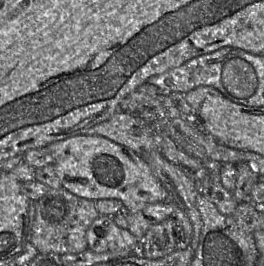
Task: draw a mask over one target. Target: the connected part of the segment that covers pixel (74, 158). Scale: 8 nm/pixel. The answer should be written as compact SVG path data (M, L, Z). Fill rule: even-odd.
M75 135L75 136L68 137L64 140L53 142L45 147L50 151L50 153L54 157L53 166L54 166L55 172L62 184L62 187L76 196L83 197L83 198L86 198L86 199L89 199L89 200L92 200L95 202L98 200L102 200L102 199L117 199L122 202L124 210L129 211L129 212L136 212L136 211L143 209L145 206L147 206L149 204L163 203L163 202L170 200L170 198L171 198L169 191L163 186L163 184L154 175L154 173L152 172L149 165L146 163L146 161L142 157L140 157L138 154L136 154L132 150L125 148L105 137Z

